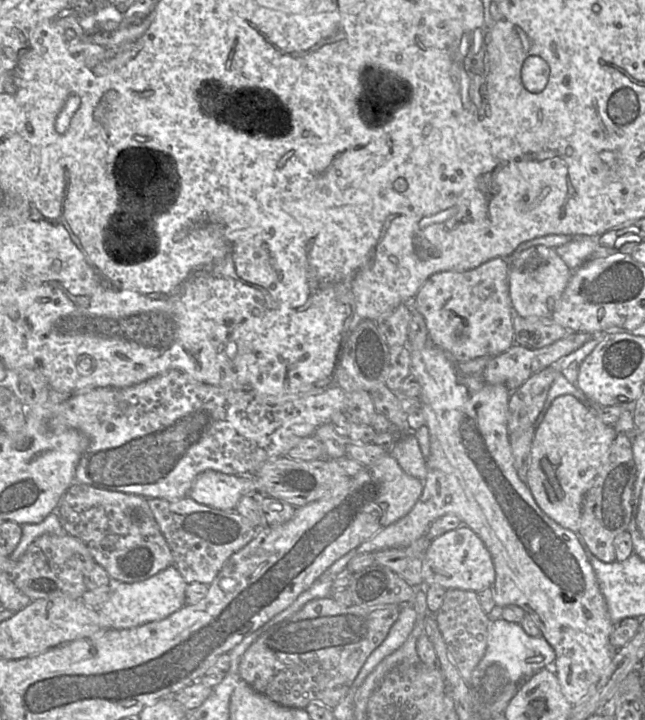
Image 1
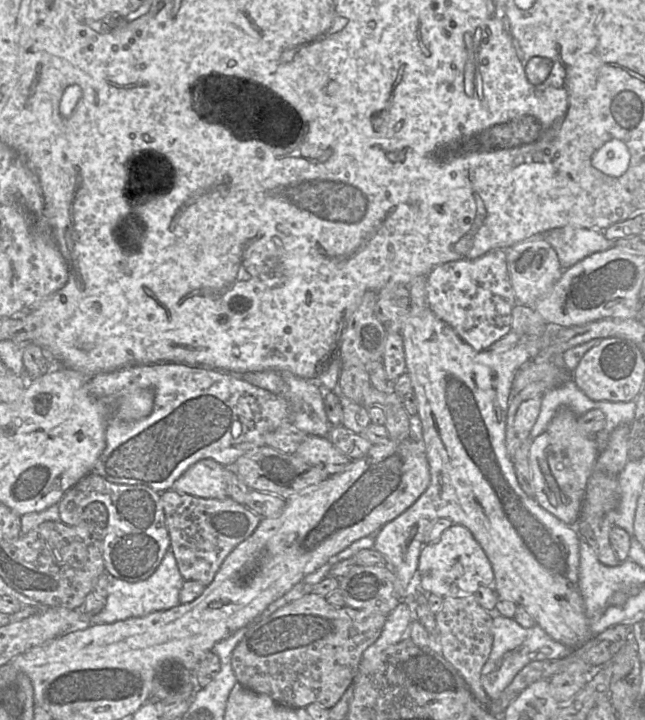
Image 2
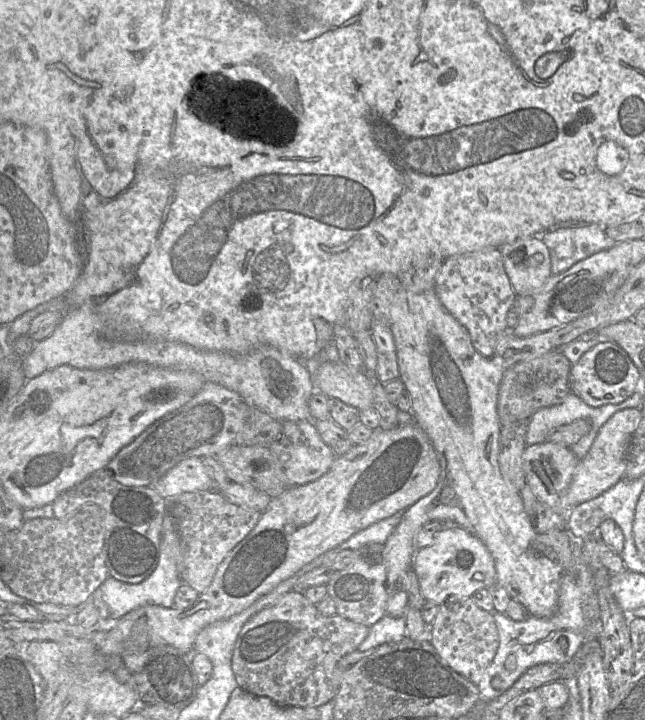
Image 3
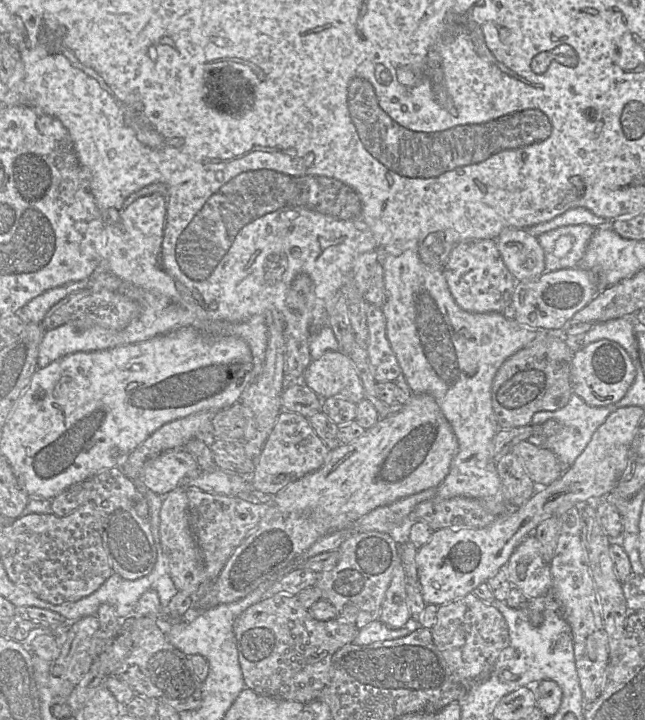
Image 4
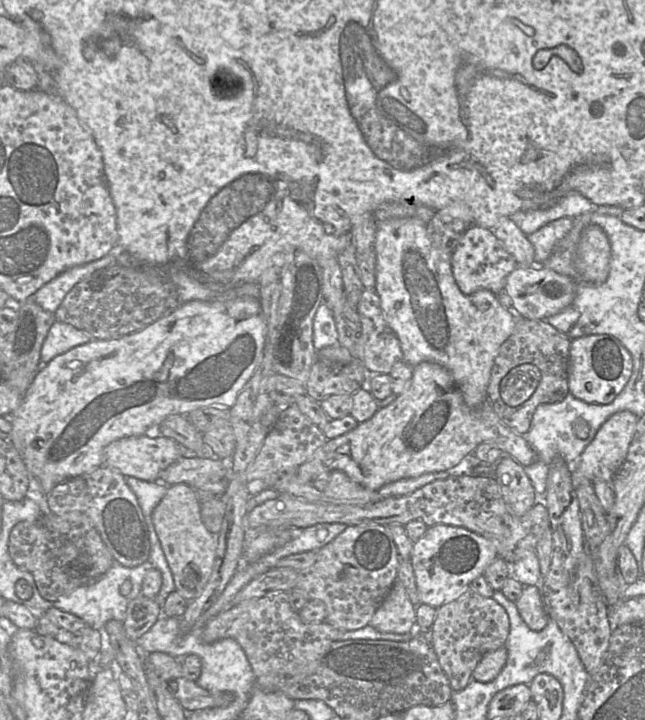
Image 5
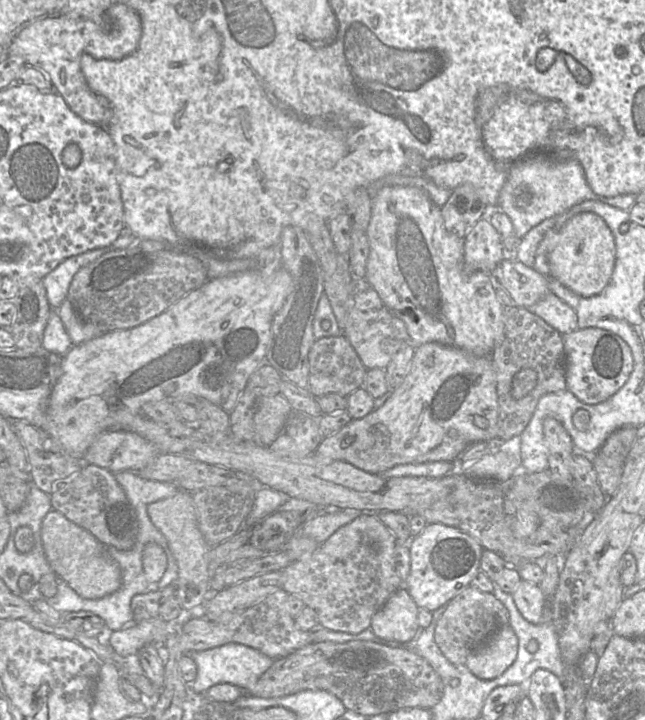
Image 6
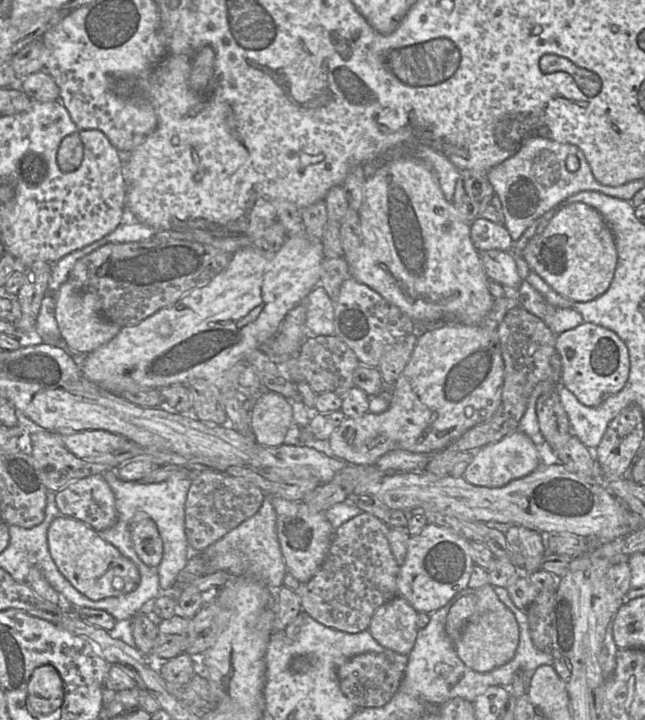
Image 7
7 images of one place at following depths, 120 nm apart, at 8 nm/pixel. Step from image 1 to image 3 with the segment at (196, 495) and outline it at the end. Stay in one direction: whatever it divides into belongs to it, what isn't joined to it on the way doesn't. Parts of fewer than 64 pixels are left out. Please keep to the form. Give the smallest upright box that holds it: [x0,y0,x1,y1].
[152,456,215,499]

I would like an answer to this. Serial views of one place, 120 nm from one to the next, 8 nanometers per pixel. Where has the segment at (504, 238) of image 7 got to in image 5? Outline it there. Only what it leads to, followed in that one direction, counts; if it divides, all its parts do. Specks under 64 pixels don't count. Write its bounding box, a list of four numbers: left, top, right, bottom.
[451,224,517,296]

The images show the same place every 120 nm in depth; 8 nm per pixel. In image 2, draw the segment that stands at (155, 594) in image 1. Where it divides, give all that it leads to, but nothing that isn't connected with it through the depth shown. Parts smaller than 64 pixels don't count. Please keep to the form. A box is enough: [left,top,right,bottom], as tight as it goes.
[88,549,185,624]

